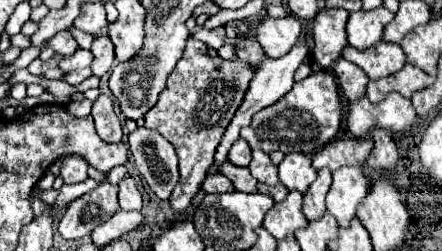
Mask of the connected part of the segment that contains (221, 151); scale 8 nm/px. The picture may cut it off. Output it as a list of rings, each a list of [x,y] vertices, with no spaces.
[[[297,41],[287,55],[283,55],[283,57],[279,57],[279,59],[265,59],[265,61],[261,63],[261,67],[259,67],[257,73],[255,73],[255,79],[253,79],[251,85],[249,85],[249,91],[247,91],[247,95],[245,95],[243,105],[241,105],[239,111],[235,113],[235,119],[233,119],[231,125],[227,127],[227,131],[225,131],[225,135],[223,135],[219,147],[217,147],[215,163],[211,165],[211,173],[219,173],[219,169],[217,169],[219,163],[225,163],[225,161],[227,161],[227,147],[231,147],[231,141],[235,141],[235,139],[239,137],[241,127],[245,127],[247,123],[251,123],[251,117],[253,117],[257,111],[261,111],[263,107],[267,107],[267,105],[279,101],[287,91],[291,91],[291,87],[293,87],[293,83],[295,83],[295,81],[293,81],[293,75],[295,75],[297,67],[305,61],[307,53],[309,53],[307,41]]]

